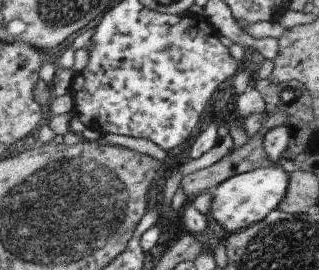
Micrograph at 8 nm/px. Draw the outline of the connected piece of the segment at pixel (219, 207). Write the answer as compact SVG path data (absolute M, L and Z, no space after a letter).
M267 164L267 167L245 172L226 182L220 183L213 190L211 215L226 231L232 234L247 229L254 223L264 221L270 211L279 209L290 187L290 175L281 164Z

